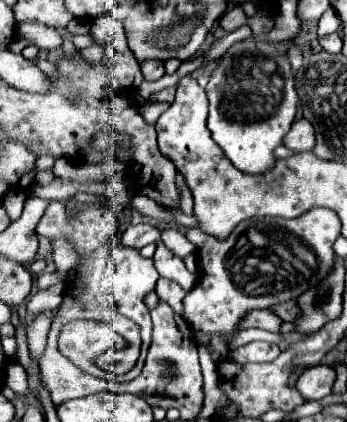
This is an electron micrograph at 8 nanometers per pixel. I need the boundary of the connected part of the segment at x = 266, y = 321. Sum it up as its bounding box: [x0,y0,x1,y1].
[239,310,281,332]

